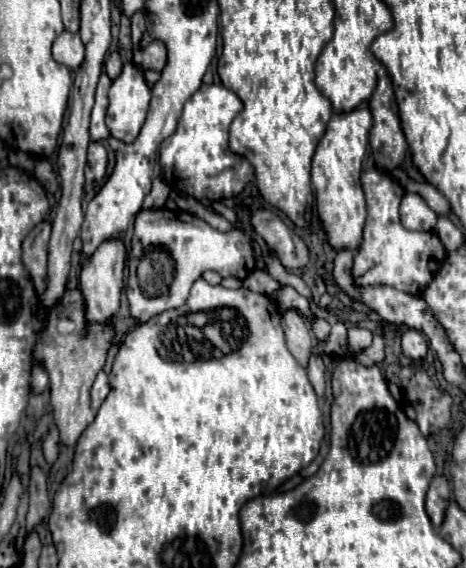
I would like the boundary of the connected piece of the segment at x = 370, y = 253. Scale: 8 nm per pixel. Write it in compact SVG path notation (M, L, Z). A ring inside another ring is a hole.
M370 169L362 173L362 189L366 195L366 225L364 237L354 257L354 281L358 287L370 285L392 285L414 297L422 295L430 281L434 279L432 265L438 261L438 269L446 261L446 249L440 243L438 235L432 231L408 231L402 227L398 217L400 199L404 189L384 171Z

